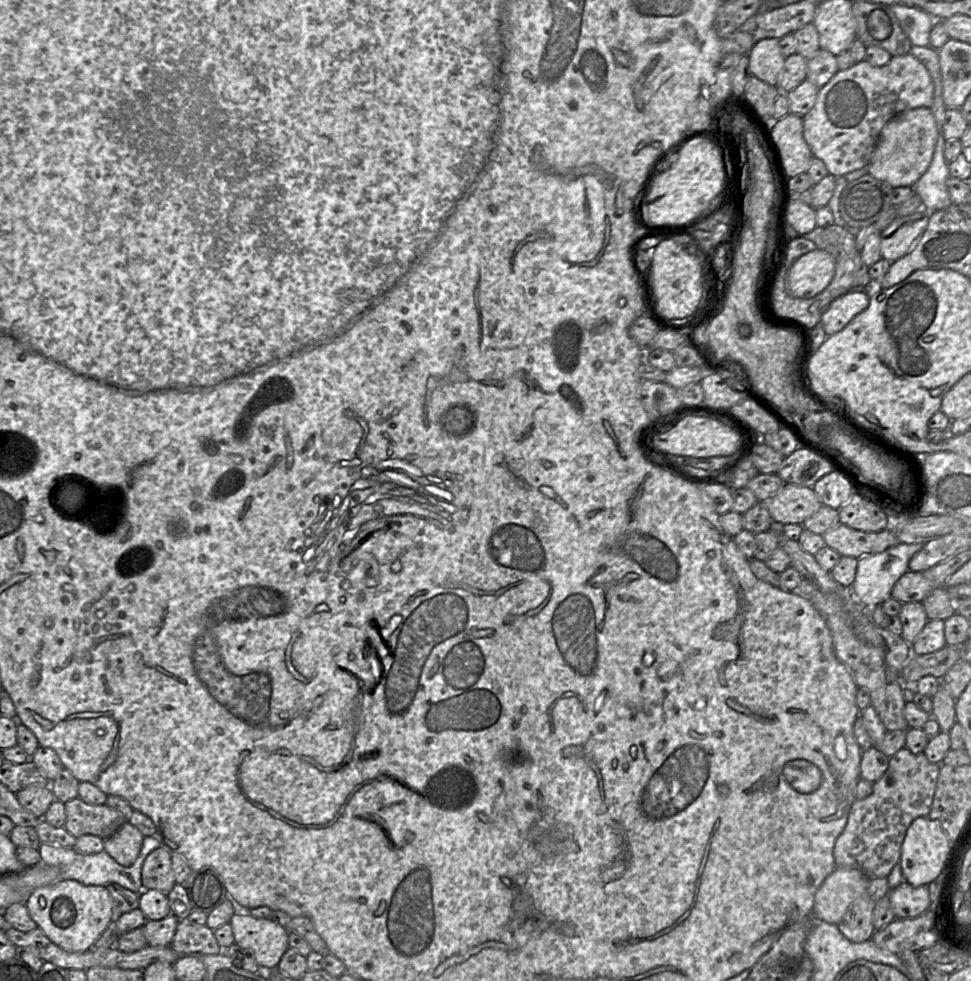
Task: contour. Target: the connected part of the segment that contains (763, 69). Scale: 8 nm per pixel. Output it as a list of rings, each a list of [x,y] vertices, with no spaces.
[[[764,38],[754,44],[748,53],[752,74],[762,81],[776,85],[785,57],[779,48],[779,39]]]

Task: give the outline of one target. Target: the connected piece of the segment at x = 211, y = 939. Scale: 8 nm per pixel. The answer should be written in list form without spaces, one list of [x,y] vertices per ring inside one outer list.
[[[187,917],[179,920],[170,946],[179,955],[216,955],[223,952],[214,930],[207,925],[192,925]]]

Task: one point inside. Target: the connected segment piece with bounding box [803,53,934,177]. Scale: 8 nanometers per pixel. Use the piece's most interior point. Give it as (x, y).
(842, 128)

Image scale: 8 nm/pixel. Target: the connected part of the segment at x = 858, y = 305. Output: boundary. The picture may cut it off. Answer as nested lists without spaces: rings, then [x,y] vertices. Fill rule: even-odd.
[[[849,291],[834,299],[824,310],[820,325],[827,336],[841,331],[856,315],[869,305],[870,297],[864,292]]]

